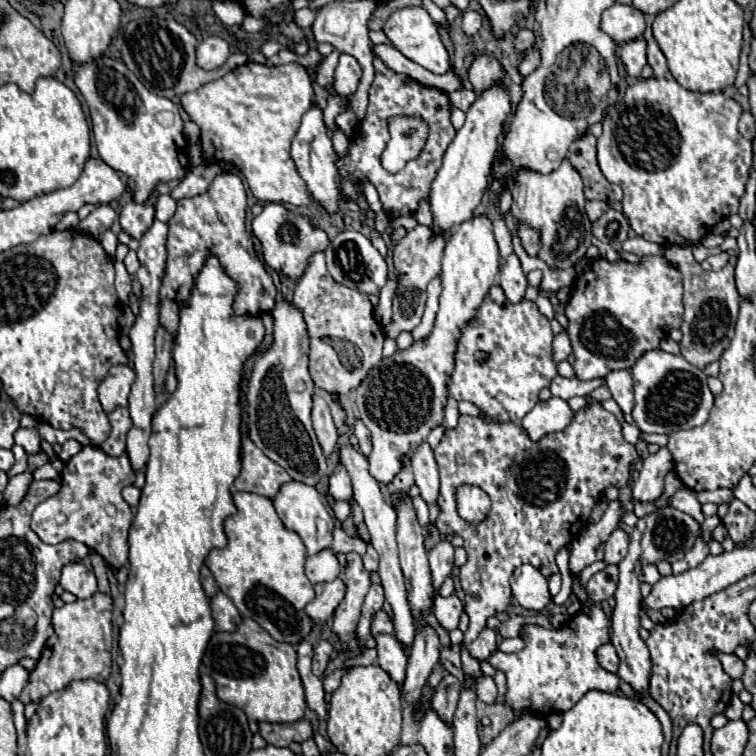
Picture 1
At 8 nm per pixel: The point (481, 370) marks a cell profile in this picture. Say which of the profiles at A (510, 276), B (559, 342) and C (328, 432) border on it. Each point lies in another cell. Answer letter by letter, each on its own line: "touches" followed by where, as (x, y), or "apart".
A: touches (506, 297)
B: touches (551, 351)
C: apart

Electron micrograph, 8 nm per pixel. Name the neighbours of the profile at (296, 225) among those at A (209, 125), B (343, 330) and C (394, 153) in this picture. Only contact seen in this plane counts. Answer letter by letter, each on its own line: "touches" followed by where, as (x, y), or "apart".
A: touches (274, 202)
B: touches (308, 260)
C: apart

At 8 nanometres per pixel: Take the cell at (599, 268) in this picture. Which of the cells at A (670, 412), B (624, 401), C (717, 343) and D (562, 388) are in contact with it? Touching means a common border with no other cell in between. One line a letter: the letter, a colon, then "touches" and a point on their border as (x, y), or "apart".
A: touches (641, 356)
B: touches (617, 369)
C: touches (682, 284)
D: touches (588, 380)

